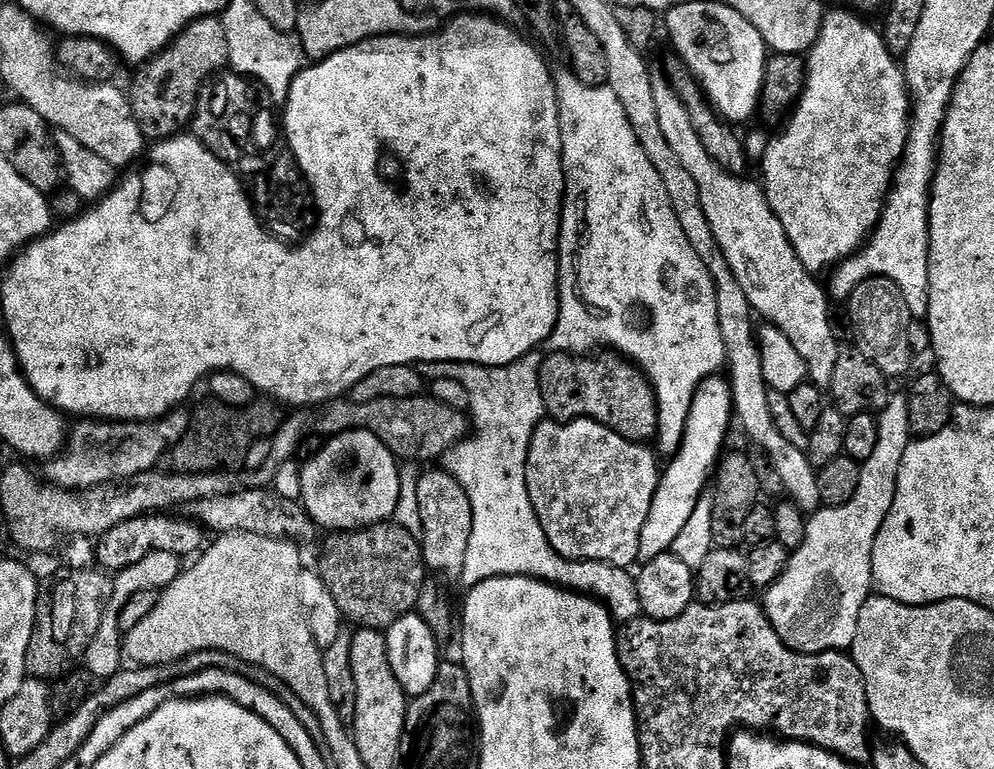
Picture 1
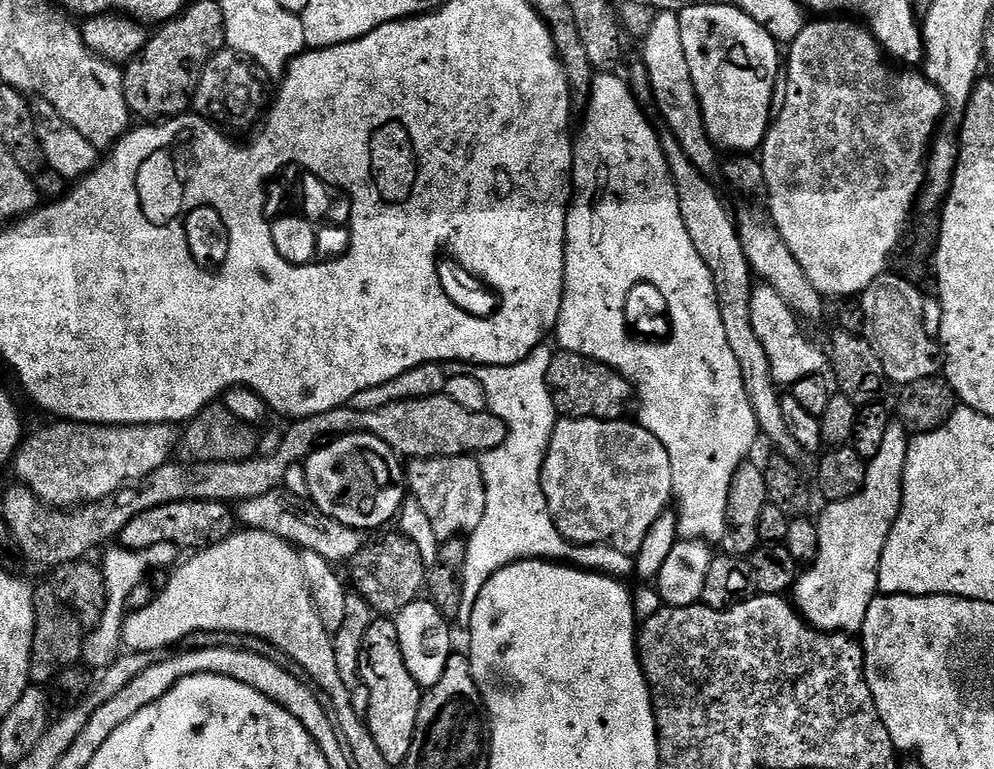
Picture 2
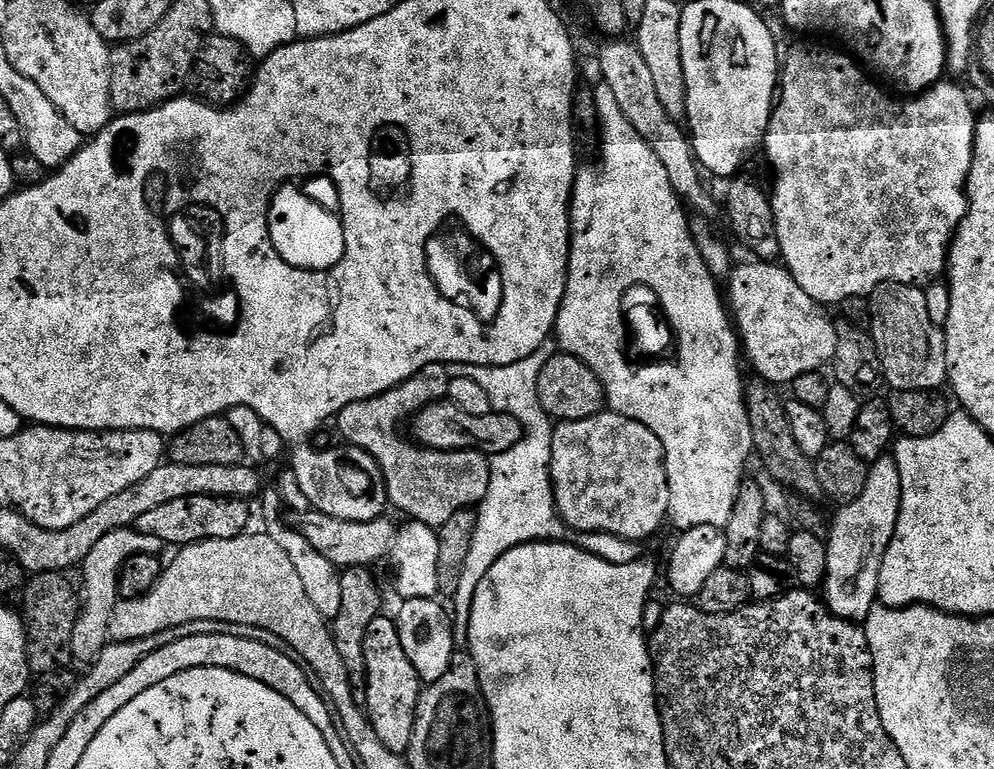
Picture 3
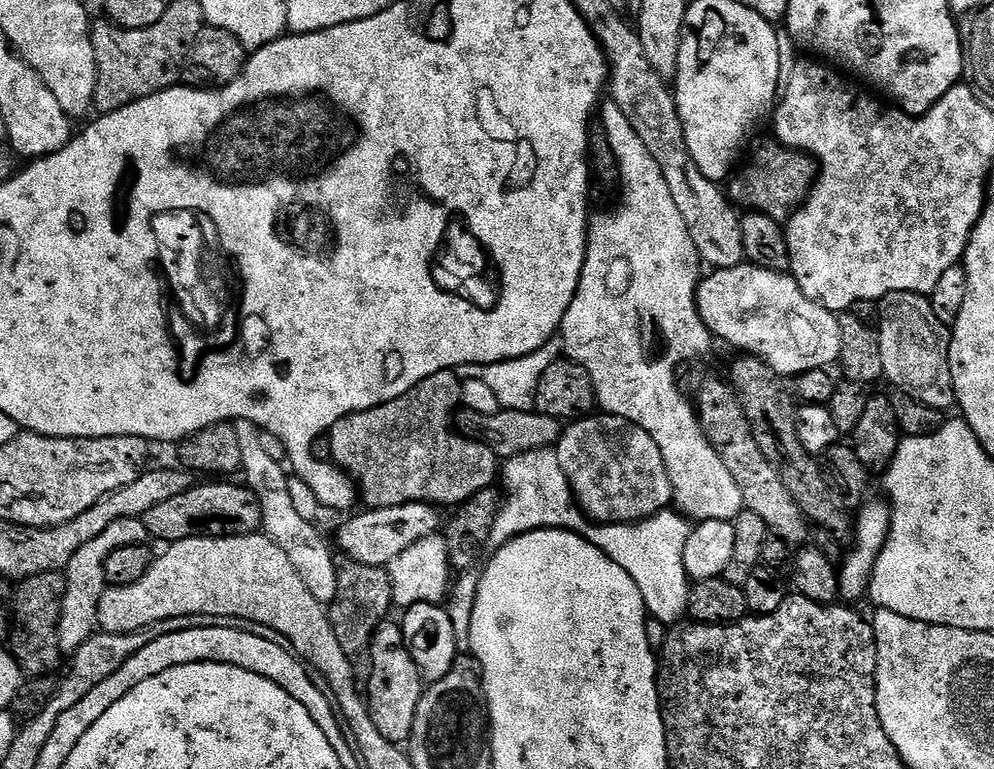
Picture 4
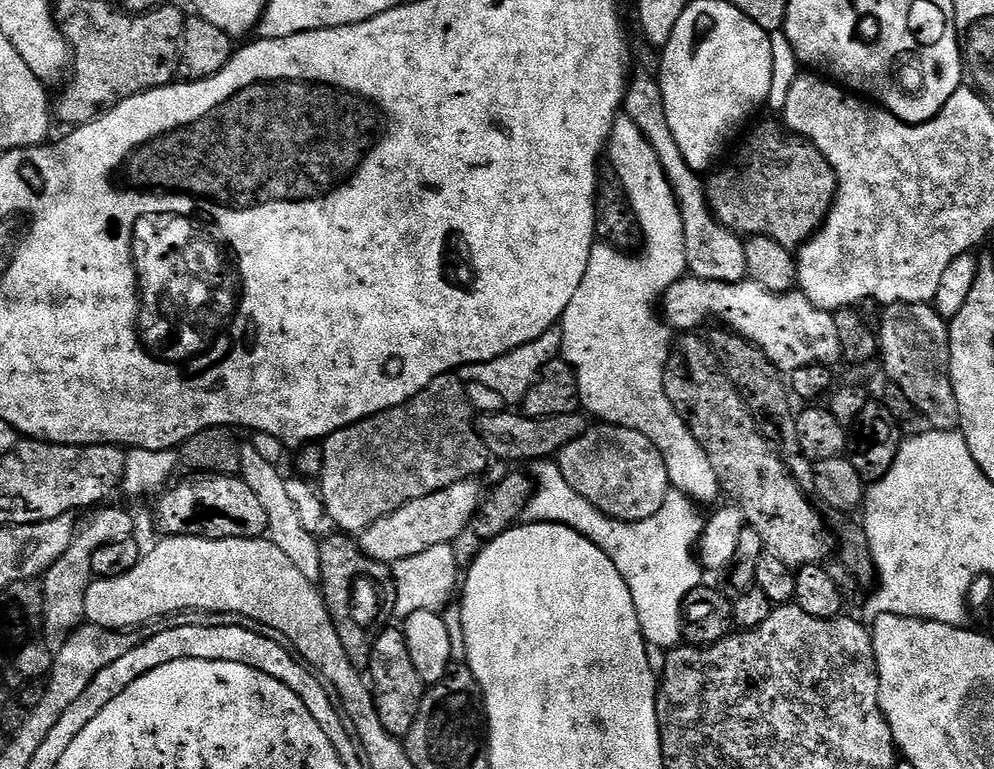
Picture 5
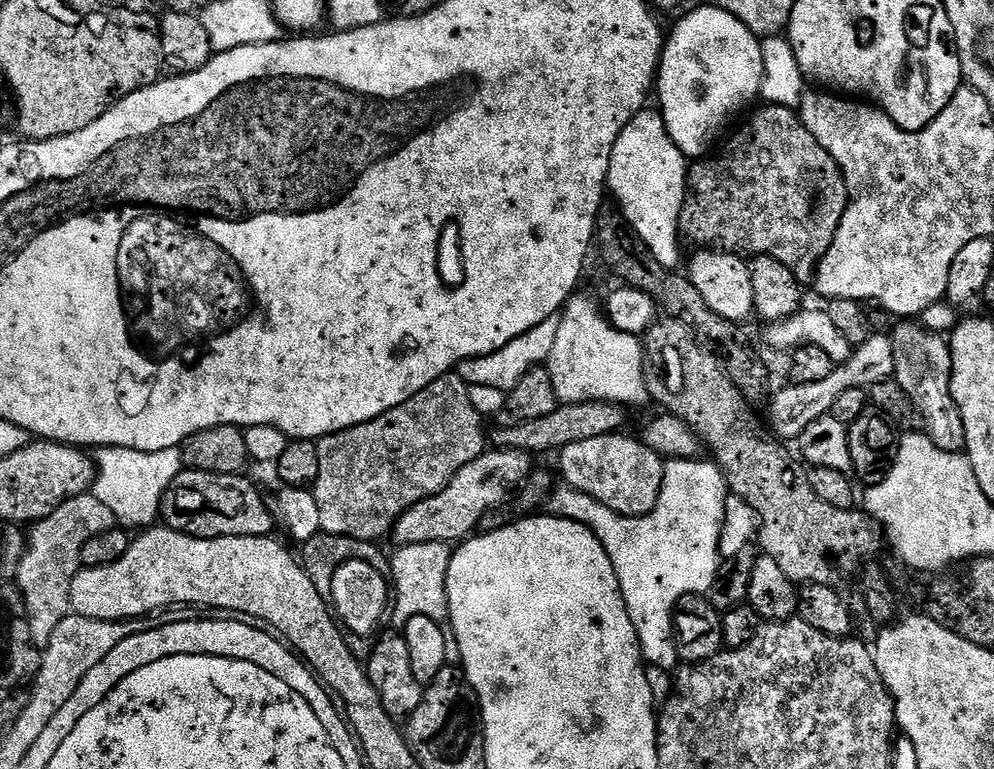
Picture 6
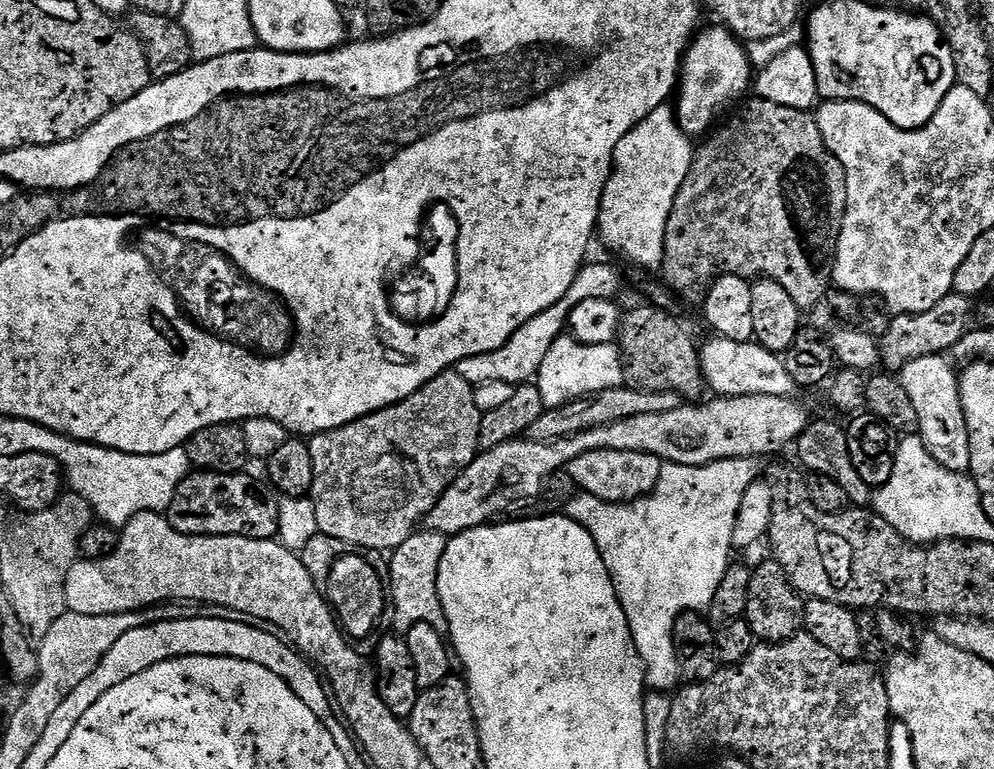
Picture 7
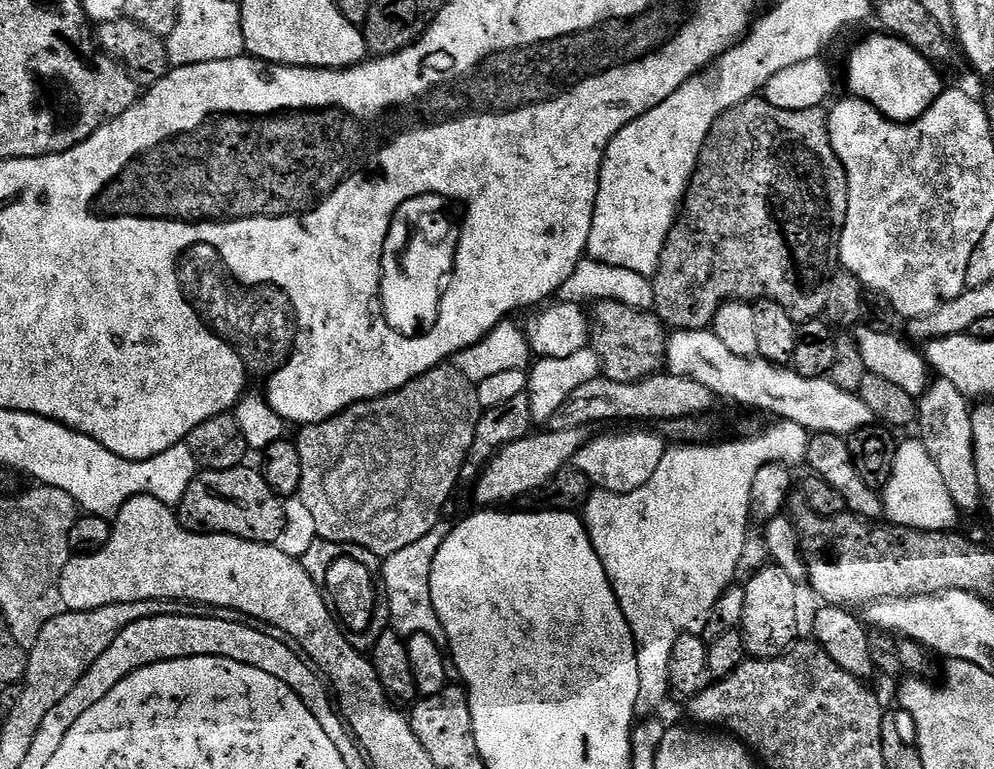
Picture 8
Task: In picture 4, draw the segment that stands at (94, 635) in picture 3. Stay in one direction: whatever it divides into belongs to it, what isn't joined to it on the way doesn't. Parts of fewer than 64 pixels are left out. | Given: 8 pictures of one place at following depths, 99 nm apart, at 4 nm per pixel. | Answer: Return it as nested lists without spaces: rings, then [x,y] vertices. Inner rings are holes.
[[[118,518],[98,538],[86,542],[74,558],[70,558],[68,567],[64,569],[64,597],[60,603],[60,619],[56,621],[56,646],[64,654],[75,654],[84,642],[97,631],[96,615],[98,602],[102,598],[106,587],[104,582],[104,567],[106,558],[114,554],[114,550],[122,550],[122,546],[138,546],[148,544],[150,540],[143,519]]]

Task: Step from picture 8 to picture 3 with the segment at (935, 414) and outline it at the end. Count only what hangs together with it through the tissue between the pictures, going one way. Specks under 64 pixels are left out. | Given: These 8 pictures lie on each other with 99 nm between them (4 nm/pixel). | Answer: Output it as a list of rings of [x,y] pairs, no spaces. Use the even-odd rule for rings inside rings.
[[[884,284],[870,293],[868,302],[868,312],[872,315],[870,335],[880,355],[887,387],[897,392],[936,392],[945,387],[948,384],[948,363],[944,353],[944,333],[930,322],[924,288],[914,284]]]

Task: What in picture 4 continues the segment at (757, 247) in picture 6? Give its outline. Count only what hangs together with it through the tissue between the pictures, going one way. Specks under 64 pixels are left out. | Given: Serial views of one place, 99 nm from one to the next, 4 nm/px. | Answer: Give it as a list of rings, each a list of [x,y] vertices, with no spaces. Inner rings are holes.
[[[775,138],[764,140],[754,148],[747,153],[748,161],[746,156],[727,181],[726,195],[737,209],[761,212],[772,220],[787,221],[808,199],[808,193],[816,183],[818,165],[807,152],[787,148]]]

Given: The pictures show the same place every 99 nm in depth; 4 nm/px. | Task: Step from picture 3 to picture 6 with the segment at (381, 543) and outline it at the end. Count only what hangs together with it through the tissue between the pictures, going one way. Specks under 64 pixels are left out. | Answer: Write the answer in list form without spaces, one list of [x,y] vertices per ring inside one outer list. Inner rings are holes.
[[[509,448],[484,451],[470,462],[470,466],[462,466],[449,484],[438,490],[438,494],[410,506],[410,510],[406,510],[392,527],[390,540],[393,540],[393,545],[405,548],[422,542],[442,542],[452,546],[471,537],[479,529],[483,516],[488,511],[499,509],[503,500],[509,495],[508,500],[524,483],[534,469],[532,460],[529,453]]]

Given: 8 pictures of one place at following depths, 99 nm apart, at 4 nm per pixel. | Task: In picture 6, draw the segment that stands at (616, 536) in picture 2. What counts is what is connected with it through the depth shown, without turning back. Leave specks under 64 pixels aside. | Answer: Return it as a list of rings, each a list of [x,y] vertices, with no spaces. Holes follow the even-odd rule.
[[[623,431],[611,432],[602,438],[590,438],[587,442],[573,442],[571,446],[560,449],[558,459],[560,459],[559,475],[564,475],[563,483],[588,494],[602,506],[608,506],[618,515],[645,516],[658,506],[658,498],[662,490],[662,478],[664,477],[665,457],[658,455],[650,446],[644,444],[643,439],[632,436],[624,436]]]

